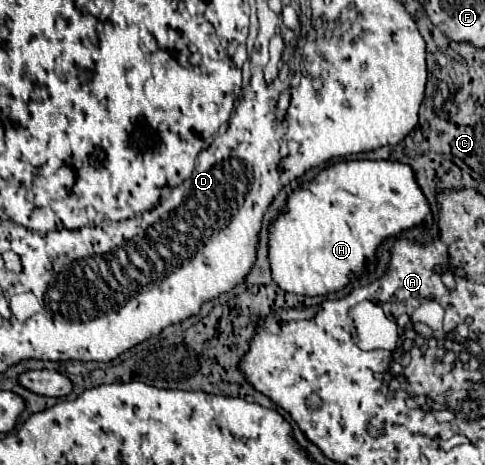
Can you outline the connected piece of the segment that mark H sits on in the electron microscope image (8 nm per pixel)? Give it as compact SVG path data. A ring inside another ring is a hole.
M389 160L337 162L321 170L311 182L303 182L291 196L287 196L285 210L269 224L271 278L281 290L303 296L319 296L341 290L349 284L351 272L363 272L365 262L375 258L375 250L383 238L395 236L421 222L431 222L431 210L407 164Z

